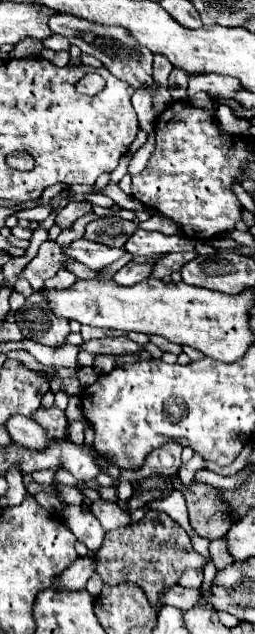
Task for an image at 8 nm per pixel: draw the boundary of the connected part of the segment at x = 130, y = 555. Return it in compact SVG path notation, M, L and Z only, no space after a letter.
M146 510L146 516L140 522L106 532L102 546L94 552L94 572L102 578L104 584L138 584L154 610L162 610L164 590L178 584L178 578L186 568L200 568L202 564L204 556L200 556L192 548L186 530L178 522L174 522L166 512L158 510Z

